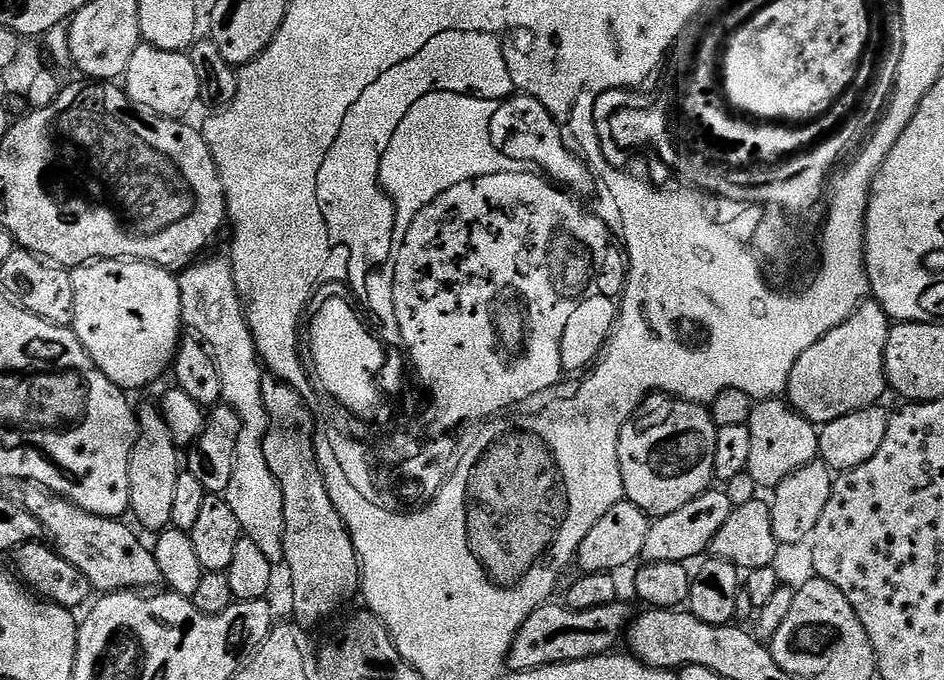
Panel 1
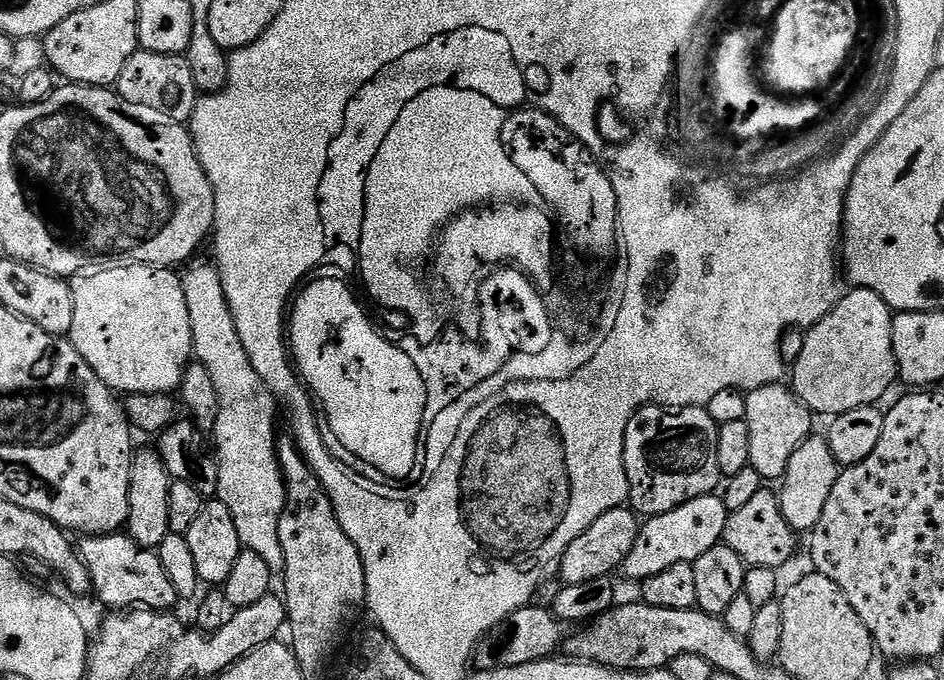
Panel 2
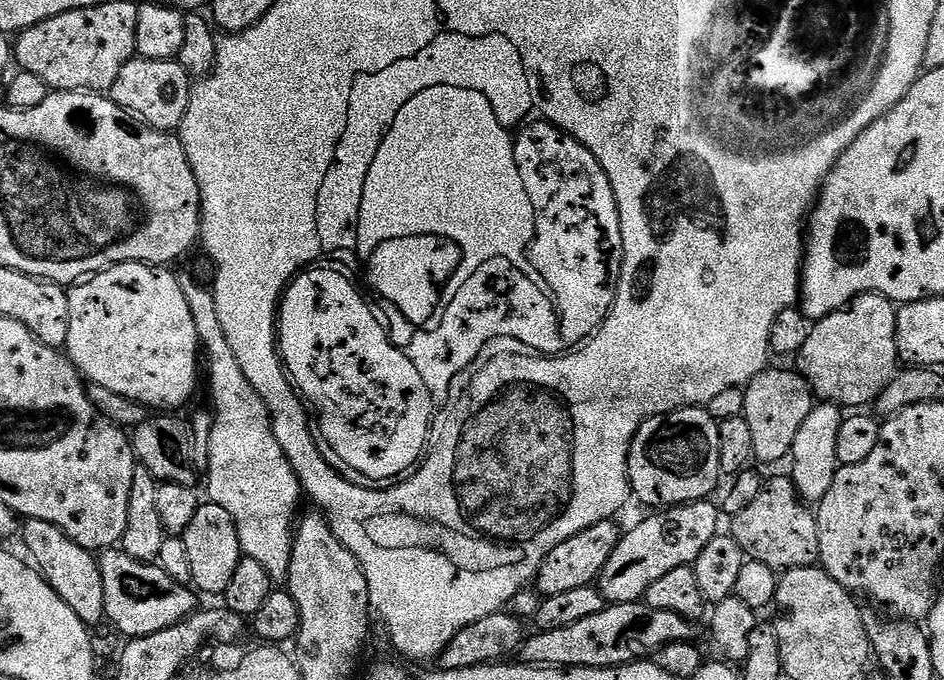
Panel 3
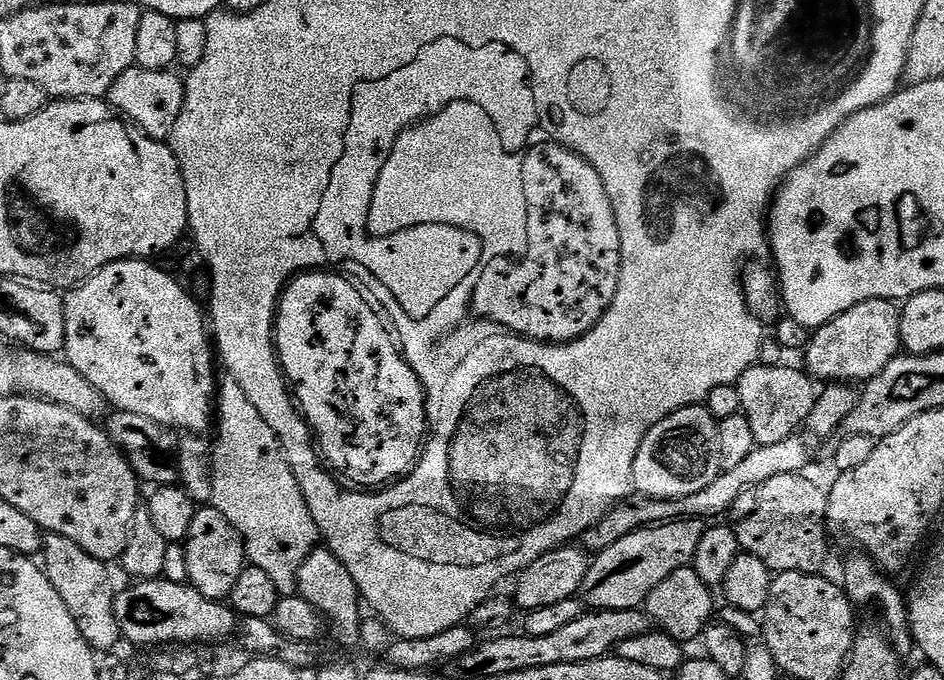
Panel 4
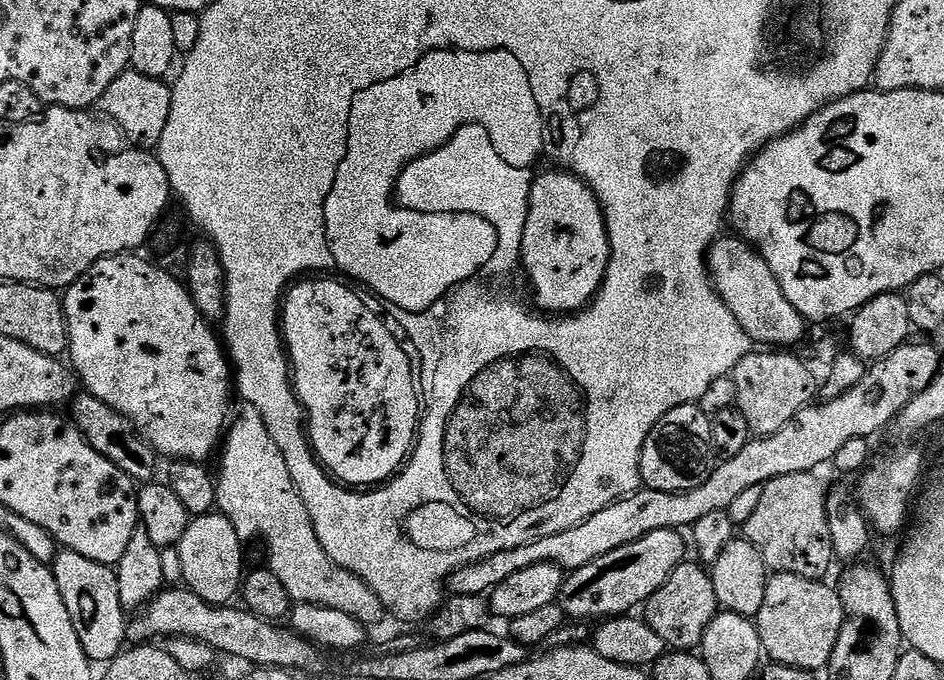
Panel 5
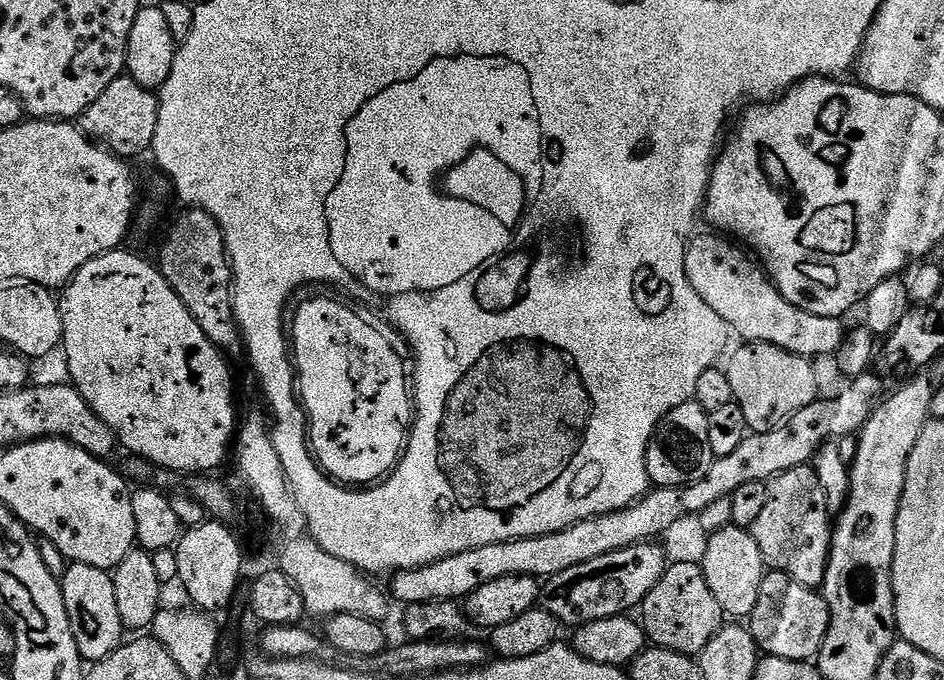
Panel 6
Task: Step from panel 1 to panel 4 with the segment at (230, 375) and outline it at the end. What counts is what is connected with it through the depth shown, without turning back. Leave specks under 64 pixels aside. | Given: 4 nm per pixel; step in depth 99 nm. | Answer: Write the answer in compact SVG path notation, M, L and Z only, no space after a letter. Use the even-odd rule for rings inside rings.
M231 378L225 379L218 388L218 424L220 420L220 433L216 436L216 444L211 445L212 450L212 481L214 482L214 490L210 501L211 507L216 508L226 518L226 522L230 522L230 526L234 526L234 530L238 530L238 534L244 543L244 554L247 563L254 568L265 568L270 574L270 579L274 581L274 586L279 590L281 596L297 595L296 575L302 566L302 562L312 549L317 547L318 533L316 523L310 514L310 506L306 506L306 498L302 494L302 490L298 486L298 478L294 478L294 470L290 470L288 460L284 457L284 450L280 446L280 439L274 434L274 430L270 430L270 426L266 422L266 418L262 418L262 414L258 414L258 410L254 407L254 402L250 402L250 398L246 398L246 393L242 391L242 386L238 386L238 382L234 382Z

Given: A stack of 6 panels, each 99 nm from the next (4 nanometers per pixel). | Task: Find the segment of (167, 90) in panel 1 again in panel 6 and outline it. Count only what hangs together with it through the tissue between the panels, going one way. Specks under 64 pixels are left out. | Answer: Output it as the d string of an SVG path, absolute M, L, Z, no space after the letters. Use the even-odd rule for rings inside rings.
M127 74L114 78L110 86L106 86L106 91L102 93L94 103L85 110L78 118L79 127L85 136L96 141L97 144L113 152L121 158L133 158L147 153L154 142L154 134L160 130L160 98L153 89L146 86L138 86L134 78Z

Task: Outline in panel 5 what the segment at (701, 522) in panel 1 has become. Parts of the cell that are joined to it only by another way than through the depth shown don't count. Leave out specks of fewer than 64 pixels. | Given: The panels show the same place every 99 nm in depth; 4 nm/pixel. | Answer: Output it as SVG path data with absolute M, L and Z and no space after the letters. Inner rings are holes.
M674 528L654 530L654 534L638 538L638 542L610 550L610 554L602 554L602 558L594 558L590 566L568 572L558 601L565 617L576 622L600 622L605 618L631 613L647 604L662 582L666 582L666 578L670 578L670 574L685 563L684 540L680 536L683 535Z

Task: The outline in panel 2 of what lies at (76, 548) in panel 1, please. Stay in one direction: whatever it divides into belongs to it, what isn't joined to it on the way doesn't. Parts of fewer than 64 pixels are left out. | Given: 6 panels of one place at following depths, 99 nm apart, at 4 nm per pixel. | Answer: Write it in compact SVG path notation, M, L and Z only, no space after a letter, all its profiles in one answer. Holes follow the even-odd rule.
M127 534L84 536L81 541L78 551L86 570L90 570L95 595L100 595L101 602L109 604L112 610L132 610L137 606L144 610L172 610L178 604L174 586L170 586L170 578L166 578L166 570L162 570L160 557L153 549L138 546Z

